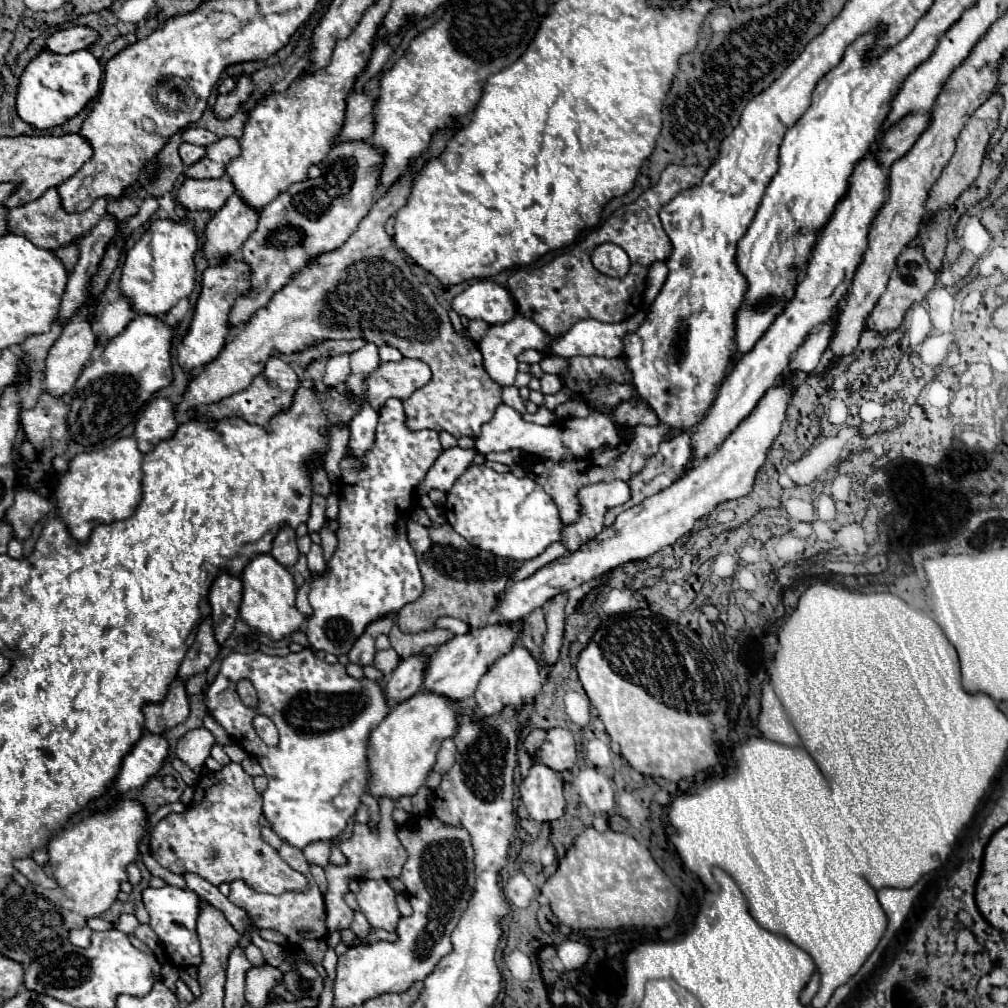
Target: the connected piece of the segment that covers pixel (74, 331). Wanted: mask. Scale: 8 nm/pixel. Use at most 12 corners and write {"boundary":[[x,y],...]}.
{"boundary":[[86,307],[46,357],[44,391],[70,393],[96,347]]}

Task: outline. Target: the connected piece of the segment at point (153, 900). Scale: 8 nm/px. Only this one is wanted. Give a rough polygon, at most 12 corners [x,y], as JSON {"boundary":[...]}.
{"boundary":[[172,885],[142,893],[150,927],[176,967],[202,961],[198,895]]}

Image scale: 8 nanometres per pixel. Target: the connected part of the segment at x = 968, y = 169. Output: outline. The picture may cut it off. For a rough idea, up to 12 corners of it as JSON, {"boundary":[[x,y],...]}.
{"boundary":[[996,91],[966,121],[926,201],[946,207],[978,177],[998,127]]}

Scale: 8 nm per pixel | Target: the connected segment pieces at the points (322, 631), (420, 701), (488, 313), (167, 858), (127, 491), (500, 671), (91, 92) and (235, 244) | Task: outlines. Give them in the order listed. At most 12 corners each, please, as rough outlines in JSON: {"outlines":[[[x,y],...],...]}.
{"outlines":[[[388,399],[342,457],[338,547],[312,575],[314,649],[346,655],[422,595],[406,539],[442,451]],[[420,691],[368,739],[368,793],[414,797],[458,707]],[[490,279],[472,283],[452,309],[489,325],[514,319],[508,289]],[[238,763],[200,775],[151,832],[164,869],[258,893],[306,891],[260,837]],[[136,439],[78,453],[54,495],[70,533],[142,501]],[[514,645],[474,693],[482,719],[524,707],[542,689],[538,661]],[[88,49],[40,51],[16,109],[36,129],[62,125],[98,93]],[[240,193],[208,221],[206,257],[240,251],[260,211]]]}

